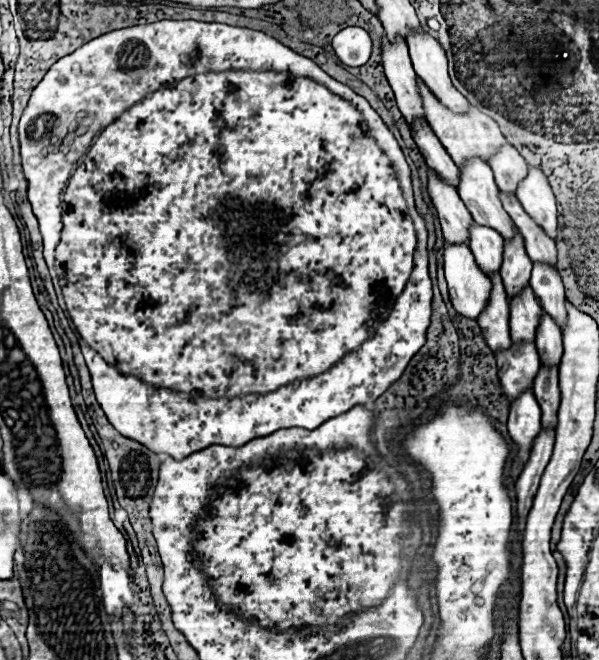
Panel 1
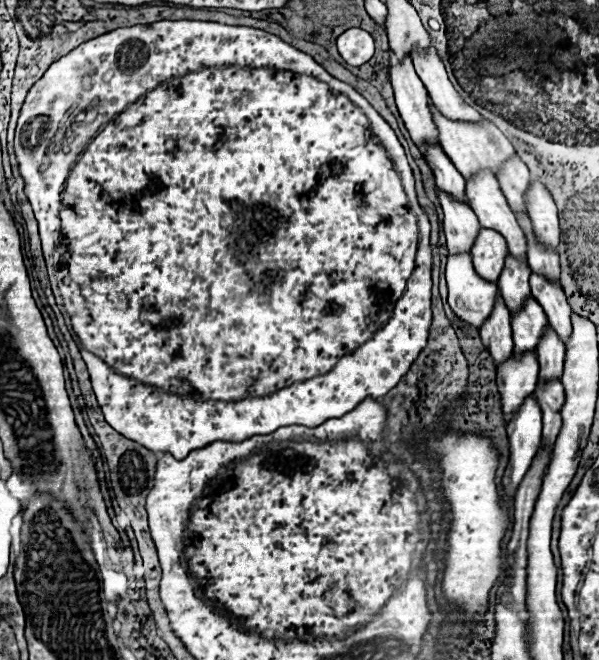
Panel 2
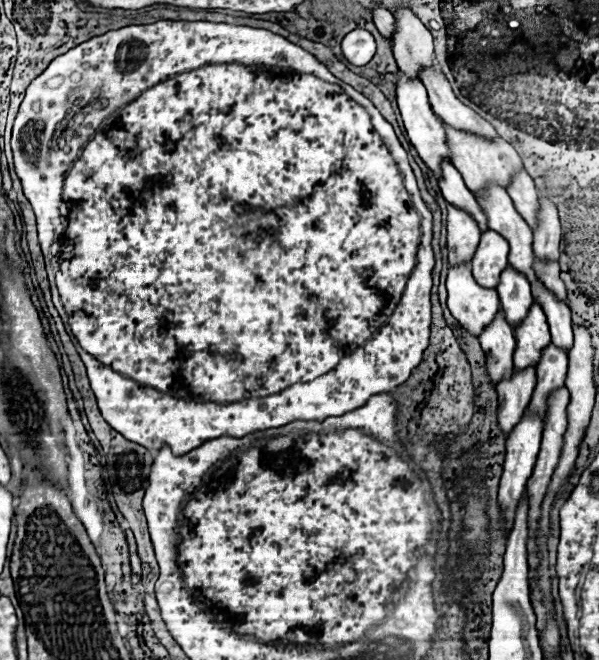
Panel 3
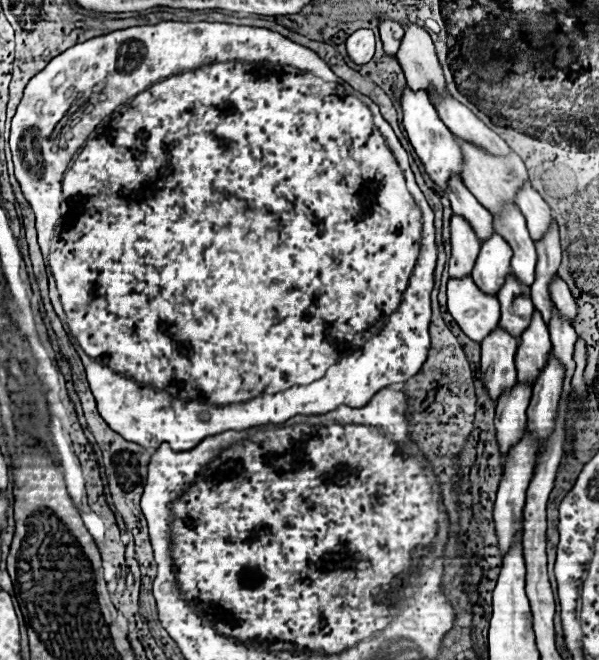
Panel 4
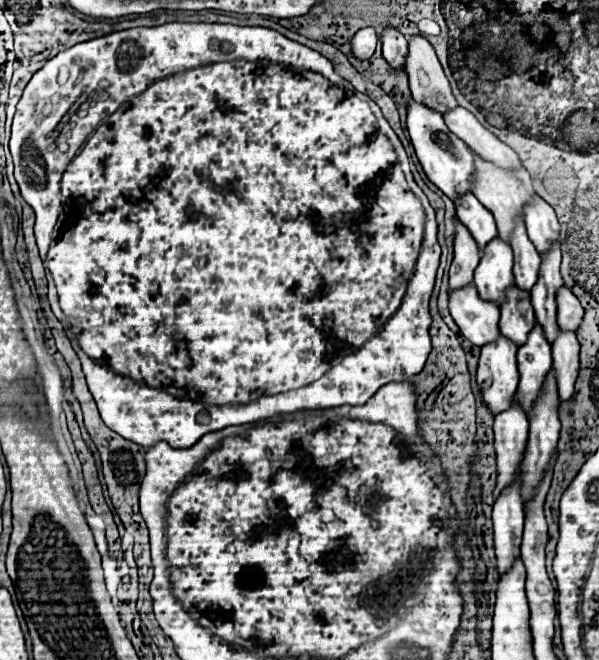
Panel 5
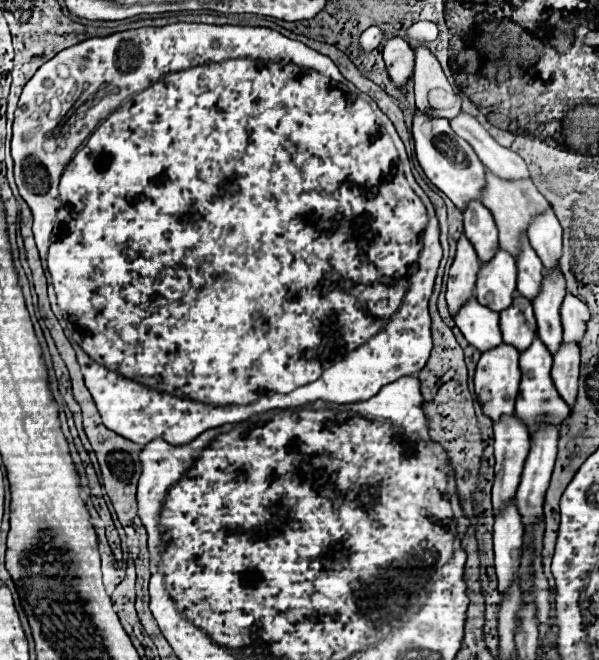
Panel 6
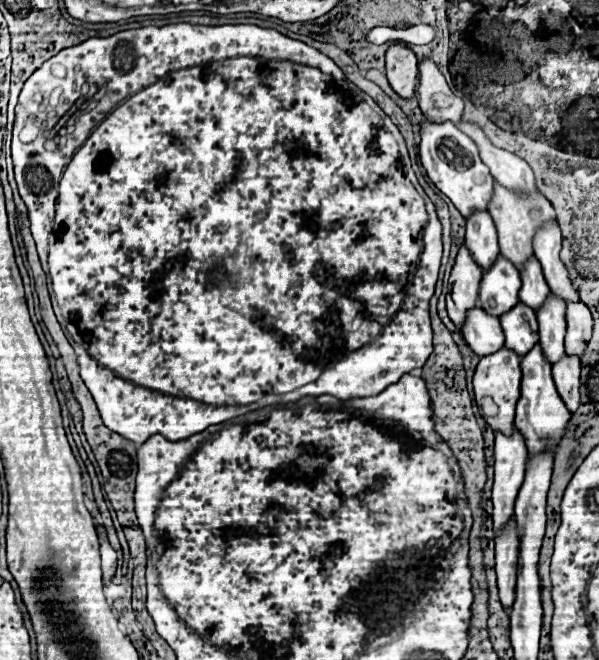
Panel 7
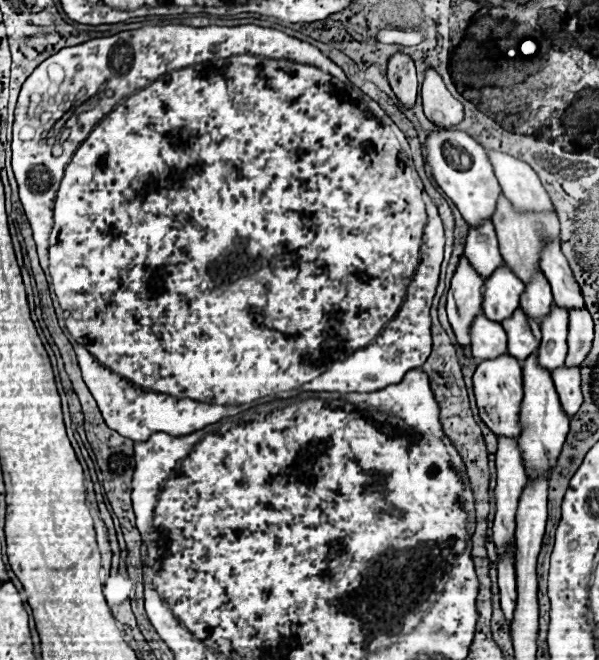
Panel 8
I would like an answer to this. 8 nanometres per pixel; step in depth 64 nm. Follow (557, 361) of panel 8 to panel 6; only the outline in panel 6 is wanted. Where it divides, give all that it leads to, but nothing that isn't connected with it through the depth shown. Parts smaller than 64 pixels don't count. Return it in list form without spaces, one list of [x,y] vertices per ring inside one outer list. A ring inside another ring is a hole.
[[[546,270],[542,278],[542,288],[534,298],[534,314],[538,320],[538,336],[546,344],[546,348],[554,354],[558,350],[558,342],[562,342],[562,324],[560,324],[560,306],[566,294],[566,282],[560,270]]]

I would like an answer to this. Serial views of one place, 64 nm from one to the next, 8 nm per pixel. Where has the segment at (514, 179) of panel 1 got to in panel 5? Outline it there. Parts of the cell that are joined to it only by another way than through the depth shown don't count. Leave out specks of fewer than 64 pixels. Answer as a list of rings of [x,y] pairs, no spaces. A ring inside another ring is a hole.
[[[532,198],[524,206],[524,220],[528,236],[540,252],[548,250],[550,242],[558,240],[560,224],[556,220],[556,214],[552,212],[552,206],[546,204],[542,198]]]

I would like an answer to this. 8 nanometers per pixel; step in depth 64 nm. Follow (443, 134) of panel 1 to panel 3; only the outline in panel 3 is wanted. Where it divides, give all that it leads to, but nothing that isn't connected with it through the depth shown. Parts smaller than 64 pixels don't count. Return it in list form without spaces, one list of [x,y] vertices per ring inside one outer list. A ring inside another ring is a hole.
[[[444,124],[444,130],[446,130],[446,144],[450,148],[452,164],[458,168],[466,186],[472,192],[484,190],[484,186],[488,182],[506,186],[506,182],[510,182],[510,174],[514,174],[514,170],[518,170],[518,166],[522,166],[522,160],[516,154],[516,150],[512,148],[512,144],[502,140],[500,136],[494,138],[494,140],[488,140],[488,138],[482,138],[482,136],[464,132],[464,130],[456,130],[448,124]]]

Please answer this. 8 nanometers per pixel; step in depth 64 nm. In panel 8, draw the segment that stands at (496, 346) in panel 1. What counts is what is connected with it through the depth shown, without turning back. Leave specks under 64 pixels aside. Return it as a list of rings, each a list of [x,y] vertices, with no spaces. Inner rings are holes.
[[[500,354],[498,358],[482,360],[474,372],[474,396],[478,402],[482,422],[496,434],[506,438],[518,438],[518,410],[522,402],[522,366],[510,354]]]

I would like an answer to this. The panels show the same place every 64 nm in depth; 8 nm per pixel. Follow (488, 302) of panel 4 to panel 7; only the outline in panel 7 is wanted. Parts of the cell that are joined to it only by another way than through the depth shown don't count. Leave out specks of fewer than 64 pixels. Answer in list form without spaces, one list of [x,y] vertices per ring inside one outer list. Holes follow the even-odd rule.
[[[474,306],[472,310],[466,312],[462,334],[468,346],[478,356],[492,354],[494,350],[500,350],[504,346],[504,334],[502,334],[498,316],[486,314],[486,310],[480,306]]]

